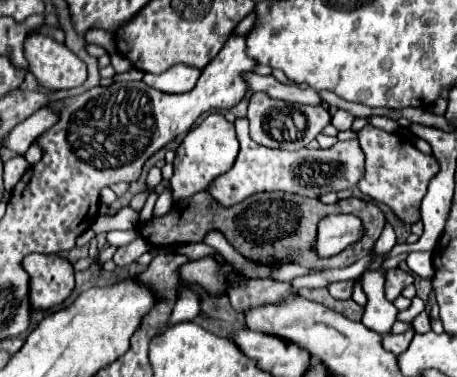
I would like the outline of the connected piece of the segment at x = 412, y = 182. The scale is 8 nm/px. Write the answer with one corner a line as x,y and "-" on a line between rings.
366,125
358,133
360,133
358,137
360,147
366,155
366,173
358,181
358,189
364,195
370,195
374,201
386,203
404,223
420,221
420,201
428,191
430,179
440,171
436,157
424,155
414,147
412,141
396,133
386,133
372,125

